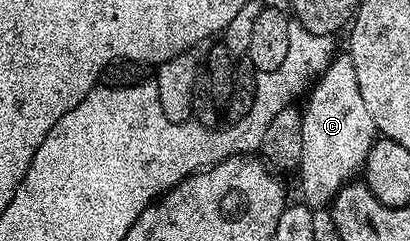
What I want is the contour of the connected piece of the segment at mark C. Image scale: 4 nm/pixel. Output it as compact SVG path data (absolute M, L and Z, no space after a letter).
M347 53L334 56L332 63L314 82L308 97L299 119L301 147L297 175L301 181L302 200L317 211L319 207L326 208L334 194L358 176L379 134L359 94L354 63Z

